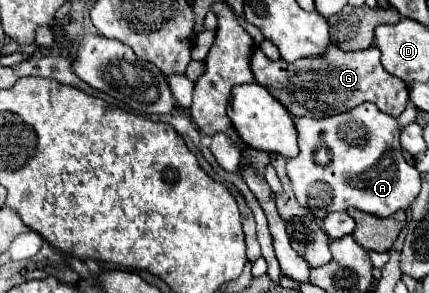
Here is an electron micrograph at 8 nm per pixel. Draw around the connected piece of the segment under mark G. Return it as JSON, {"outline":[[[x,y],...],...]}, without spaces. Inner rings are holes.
{"outline":[[[335,44],[329,46],[329,54],[323,58],[303,58],[293,64],[285,60],[269,60],[259,48],[251,56],[251,70],[255,80],[265,86],[271,96],[275,96],[293,116],[325,118],[339,112],[347,112],[361,102],[373,102],[379,110],[399,116],[407,102],[407,84],[397,76],[391,76],[379,60],[381,52],[377,48],[343,52]]]}

